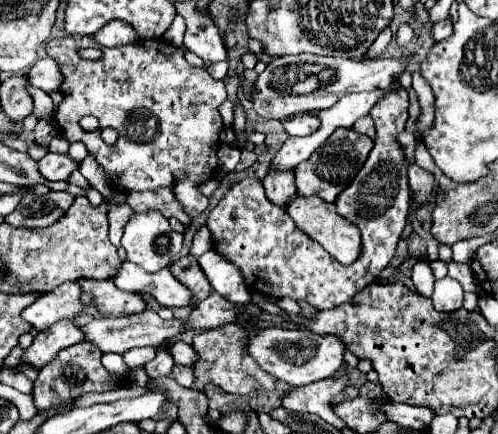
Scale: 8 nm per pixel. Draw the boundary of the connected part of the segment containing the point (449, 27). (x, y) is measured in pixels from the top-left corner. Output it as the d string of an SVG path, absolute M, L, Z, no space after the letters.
M449 17L449 19L439 21L439 23L433 25L433 39L443 41L443 39L447 39L451 35L451 31L453 31L453 19Z

